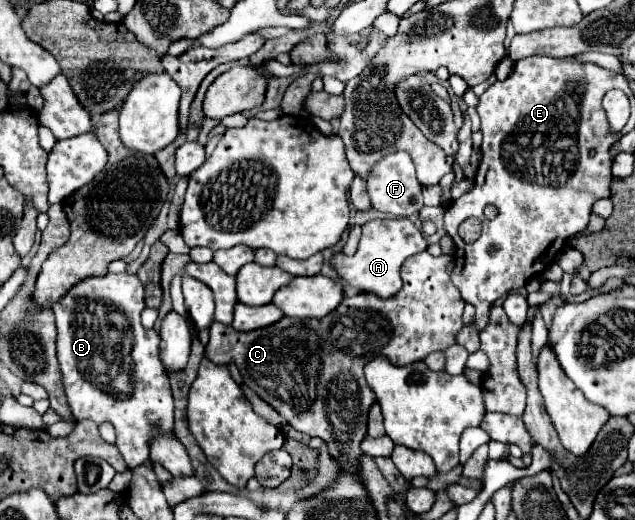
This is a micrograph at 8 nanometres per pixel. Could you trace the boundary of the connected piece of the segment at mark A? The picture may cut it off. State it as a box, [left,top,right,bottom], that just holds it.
[331,219,427,299]

